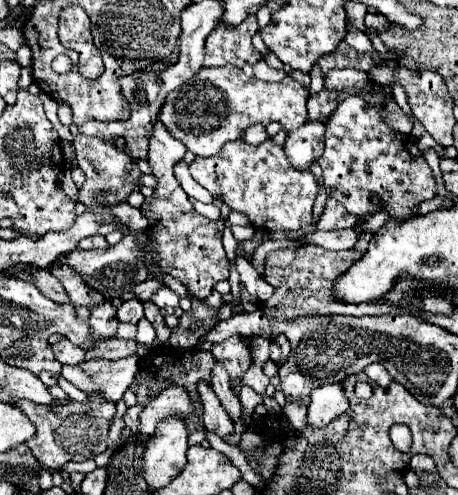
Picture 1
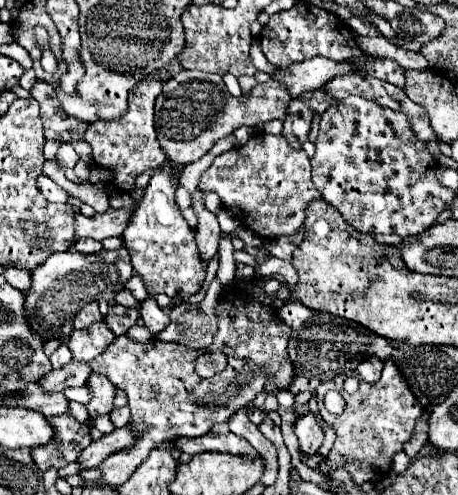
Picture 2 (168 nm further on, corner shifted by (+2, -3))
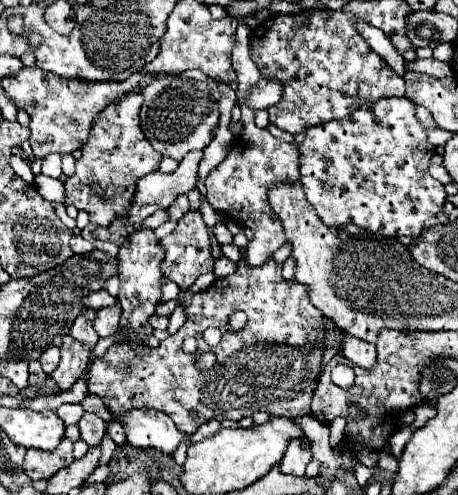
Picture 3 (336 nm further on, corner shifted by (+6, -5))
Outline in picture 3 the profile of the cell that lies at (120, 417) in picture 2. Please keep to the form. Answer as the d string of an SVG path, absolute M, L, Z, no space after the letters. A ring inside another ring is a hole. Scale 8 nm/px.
M88 395L88 397L84 397L82 401L80 401L80 405L82 405L82 409L84 411L90 411L90 413L98 413L104 421L110 421L112 419L112 413L110 413L110 409L106 407L106 403L98 397L98 395Z

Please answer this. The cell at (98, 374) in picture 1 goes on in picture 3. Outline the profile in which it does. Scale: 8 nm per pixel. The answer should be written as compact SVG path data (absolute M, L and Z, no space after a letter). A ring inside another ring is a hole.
M86 413L82 417L82 421L78 423L78 427L80 427L80 439L86 441L90 447L100 445L100 439L106 433L104 421L98 415L94 415L94 413Z

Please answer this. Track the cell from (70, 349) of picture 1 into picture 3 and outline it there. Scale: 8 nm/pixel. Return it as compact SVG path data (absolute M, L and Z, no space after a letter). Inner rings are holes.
M50 347L42 353L40 357L40 363L42 363L42 369L44 373L52 373L56 367L58 367L58 361L60 361L60 351L58 347Z

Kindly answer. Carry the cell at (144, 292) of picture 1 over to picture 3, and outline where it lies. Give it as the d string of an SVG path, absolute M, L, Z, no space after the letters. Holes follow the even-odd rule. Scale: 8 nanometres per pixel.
M94 291L94 293L84 297L86 309L102 309L102 307L108 307L108 305L114 305L114 303L118 303L118 299L108 295L106 291Z

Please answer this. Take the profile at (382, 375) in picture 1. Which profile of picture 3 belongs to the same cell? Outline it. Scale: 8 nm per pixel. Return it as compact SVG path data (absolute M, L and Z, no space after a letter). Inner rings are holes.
M346 335L342 339L342 355L346 359L350 359L352 363L364 367L364 369L372 369L374 367L374 361L376 361L376 347L372 343L366 343L358 337L352 337L352 335Z

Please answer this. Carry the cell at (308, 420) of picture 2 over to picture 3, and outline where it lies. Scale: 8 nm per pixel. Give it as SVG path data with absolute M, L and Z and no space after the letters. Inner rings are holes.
M292 439L288 445L288 451L280 463L280 471L284 475L294 475L294 477L304 477L306 465L310 463L312 455L308 449L302 449L302 443L298 439Z

